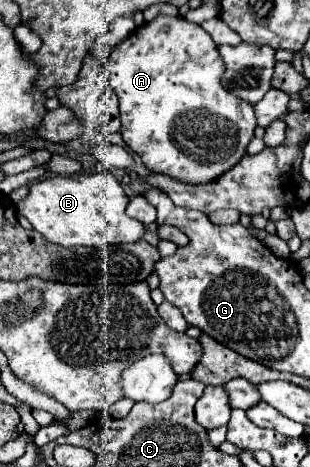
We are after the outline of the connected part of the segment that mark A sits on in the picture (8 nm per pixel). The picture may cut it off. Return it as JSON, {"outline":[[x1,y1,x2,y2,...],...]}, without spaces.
{"outline":[[158,16,116,46,106,64,106,72,110,76,110,88,120,100,120,134,126,146,142,158,150,172,172,176,184,184,206,184,214,182,214,178,220,178,242,160,258,126,256,112,252,104,240,100,222,86,224,70,226,66,212,38,198,24,182,16]]}

